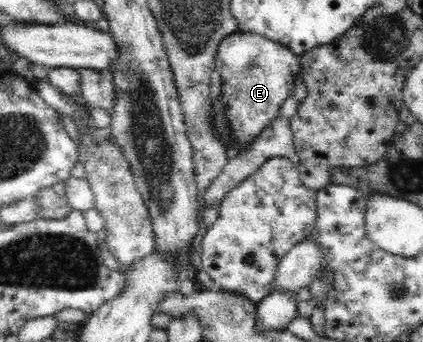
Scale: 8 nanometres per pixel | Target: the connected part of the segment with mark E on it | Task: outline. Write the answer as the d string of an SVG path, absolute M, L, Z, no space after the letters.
M237 32L220 43L215 70L221 75L221 101L228 109L228 121L240 151L235 151L236 144L227 147L230 155L226 166L202 197L206 207L218 207L230 189L253 175L271 157L284 157L299 166L289 118L279 115L280 106L294 89L296 77L301 76L299 57L289 47L254 33Z

